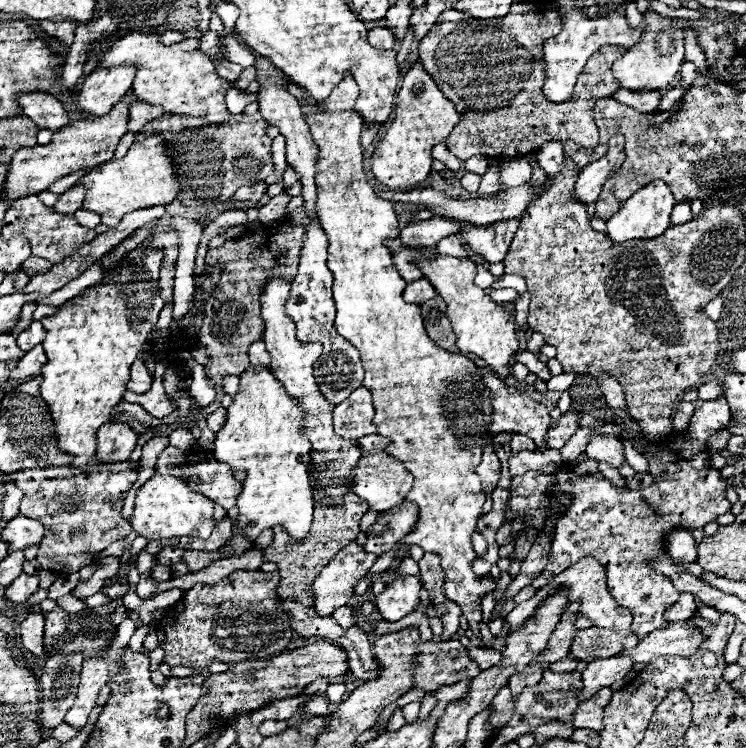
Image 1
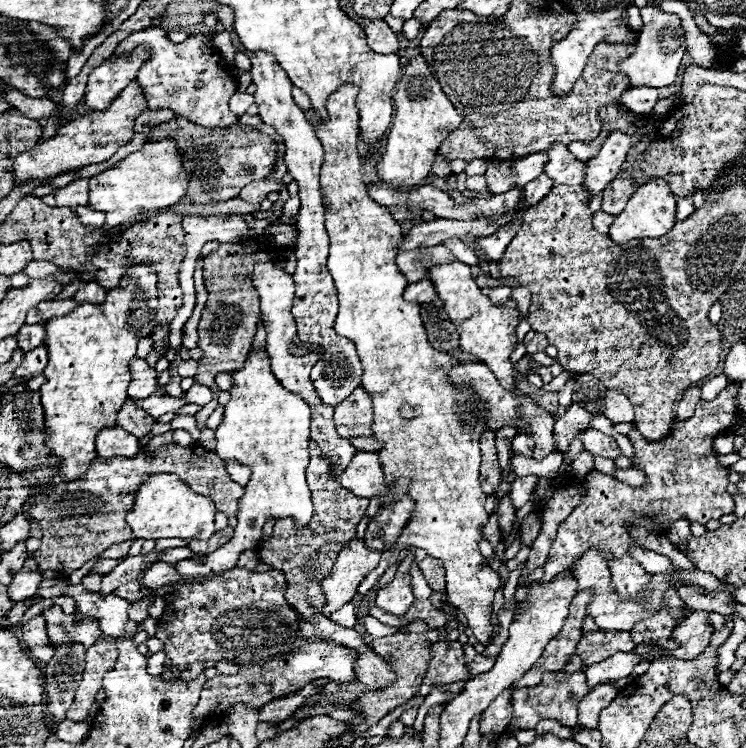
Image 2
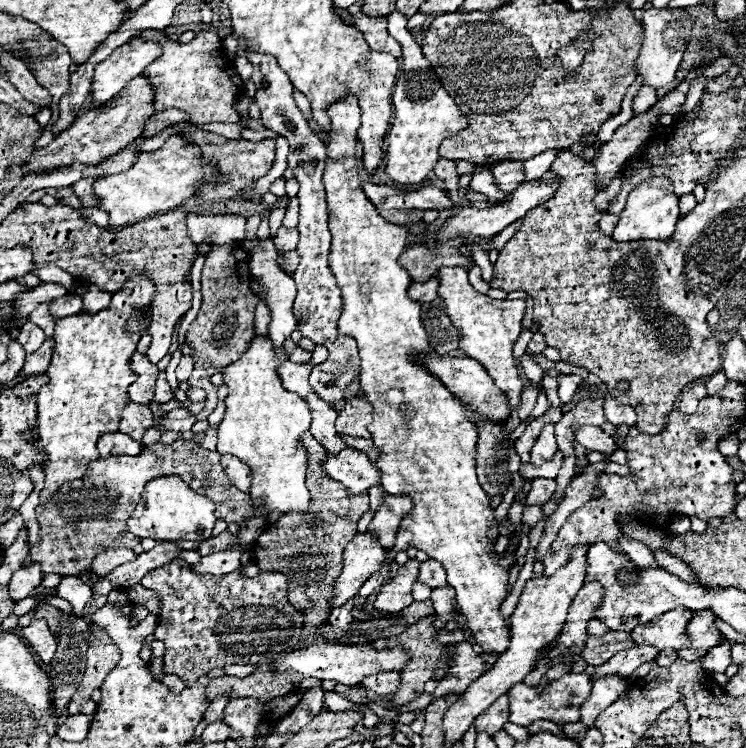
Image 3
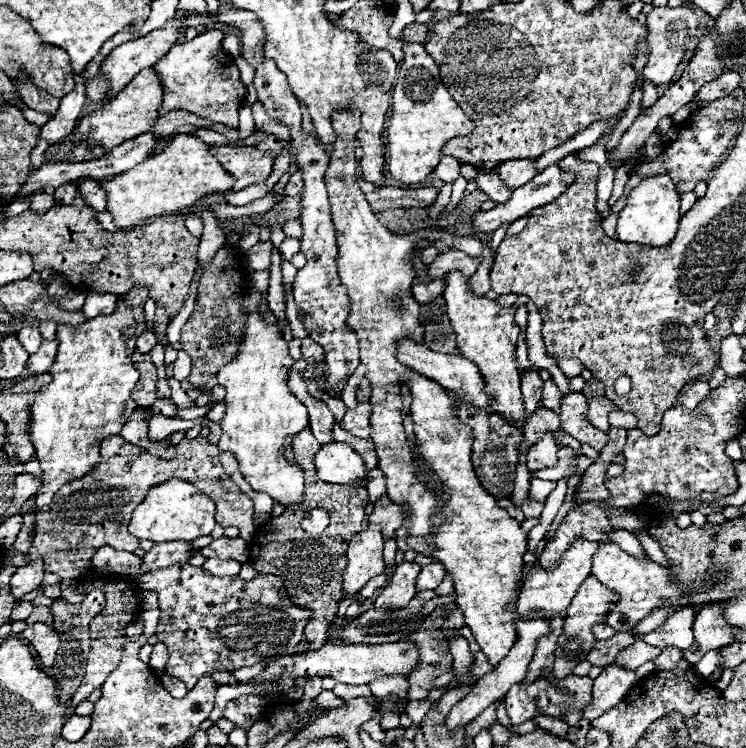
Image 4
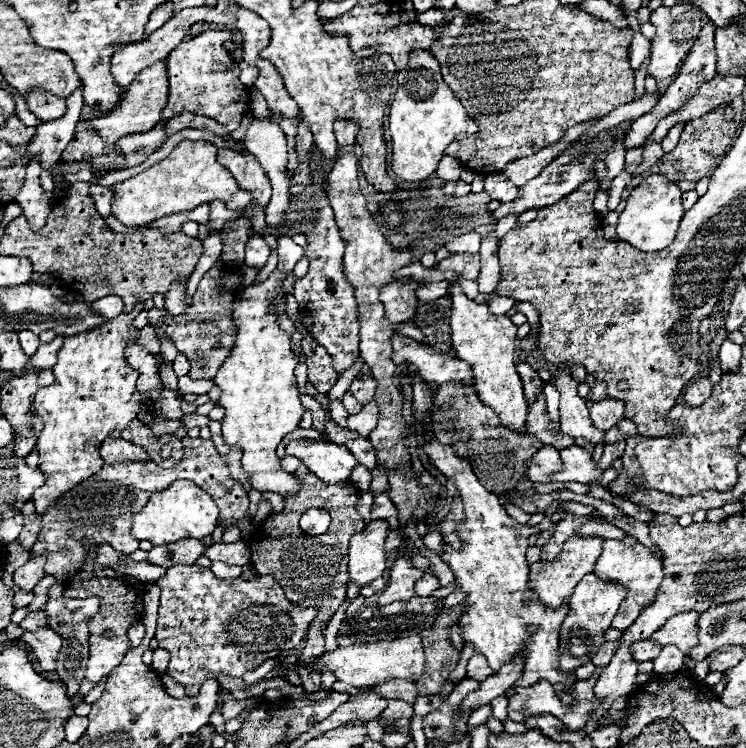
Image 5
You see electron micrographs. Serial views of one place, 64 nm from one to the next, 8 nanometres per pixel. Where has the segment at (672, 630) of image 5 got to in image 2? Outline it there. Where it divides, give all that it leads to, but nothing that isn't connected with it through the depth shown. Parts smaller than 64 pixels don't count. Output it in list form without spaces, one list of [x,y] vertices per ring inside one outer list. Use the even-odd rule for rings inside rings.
[[[666,590],[666,608],[656,612],[654,616],[636,622],[632,628],[632,638],[636,644],[644,642],[656,642],[656,646],[666,648],[666,646],[676,646],[672,642],[672,630],[684,620],[684,602],[678,598],[676,590]]]

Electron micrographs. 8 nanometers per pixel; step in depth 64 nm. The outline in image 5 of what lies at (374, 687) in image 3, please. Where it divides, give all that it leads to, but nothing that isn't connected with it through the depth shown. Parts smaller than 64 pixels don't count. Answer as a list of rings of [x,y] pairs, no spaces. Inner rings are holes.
[[[392,678],[392,680],[386,680],[378,686],[374,686],[374,690],[384,696],[384,698],[390,698],[390,700],[404,700],[408,704],[414,704],[418,700],[418,690],[416,690],[416,684],[414,682],[408,682],[408,680],[402,680],[402,678]]]

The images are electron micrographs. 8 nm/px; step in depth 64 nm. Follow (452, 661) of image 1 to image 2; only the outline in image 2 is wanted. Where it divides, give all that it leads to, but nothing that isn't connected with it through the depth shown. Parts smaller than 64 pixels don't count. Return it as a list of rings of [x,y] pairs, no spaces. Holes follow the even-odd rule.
[[[442,640],[432,646],[432,660],[428,666],[428,674],[424,678],[424,684],[450,684],[458,680],[466,680],[468,670],[464,666],[464,654],[462,648],[458,648],[458,642]]]

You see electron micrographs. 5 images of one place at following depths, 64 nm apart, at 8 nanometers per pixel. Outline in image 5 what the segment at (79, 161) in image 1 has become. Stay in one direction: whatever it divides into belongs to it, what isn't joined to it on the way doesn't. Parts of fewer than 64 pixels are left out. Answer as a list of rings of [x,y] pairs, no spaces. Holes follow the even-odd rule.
[[[164,60],[144,68],[136,80],[126,88],[126,94],[124,94],[124,100],[118,104],[116,110],[104,114],[104,116],[98,116],[98,118],[92,118],[88,120],[96,132],[104,138],[104,142],[108,144],[116,144],[120,138],[124,136],[132,136],[132,134],[140,134],[140,132],[148,132],[152,130],[158,122],[162,122],[160,118],[160,112],[164,110],[164,98],[168,98],[168,74],[164,74]]]

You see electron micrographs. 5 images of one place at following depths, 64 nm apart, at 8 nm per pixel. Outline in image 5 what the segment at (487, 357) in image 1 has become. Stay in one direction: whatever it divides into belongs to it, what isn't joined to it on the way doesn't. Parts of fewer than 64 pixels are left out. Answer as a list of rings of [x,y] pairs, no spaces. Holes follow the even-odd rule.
[[[460,286],[450,288],[452,300],[452,316],[450,316],[450,330],[452,330],[452,348],[456,358],[462,358],[472,366],[472,380],[478,398],[488,404],[496,416],[500,418],[502,426],[508,430],[516,430],[518,434],[526,434],[526,398],[520,376],[516,372],[516,324],[508,316],[494,316],[488,312],[488,304],[478,304],[468,300]]]

